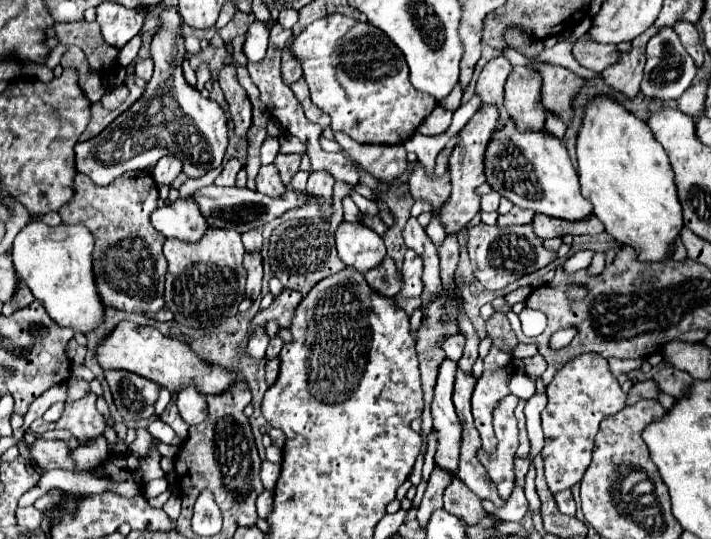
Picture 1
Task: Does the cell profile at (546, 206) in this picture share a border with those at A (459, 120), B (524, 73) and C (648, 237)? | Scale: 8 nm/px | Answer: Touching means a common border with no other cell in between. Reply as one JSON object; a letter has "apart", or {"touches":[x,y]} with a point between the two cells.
{"A":"apart","B":{"touches":[525,130]},"C":{"touches":[582,193]}}

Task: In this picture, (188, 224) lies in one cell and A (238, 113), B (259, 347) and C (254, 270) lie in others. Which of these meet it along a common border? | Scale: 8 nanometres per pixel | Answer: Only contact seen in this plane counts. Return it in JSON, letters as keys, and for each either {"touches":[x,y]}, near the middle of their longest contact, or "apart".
{"A":"apart","B":"apart","C":"apart"}

